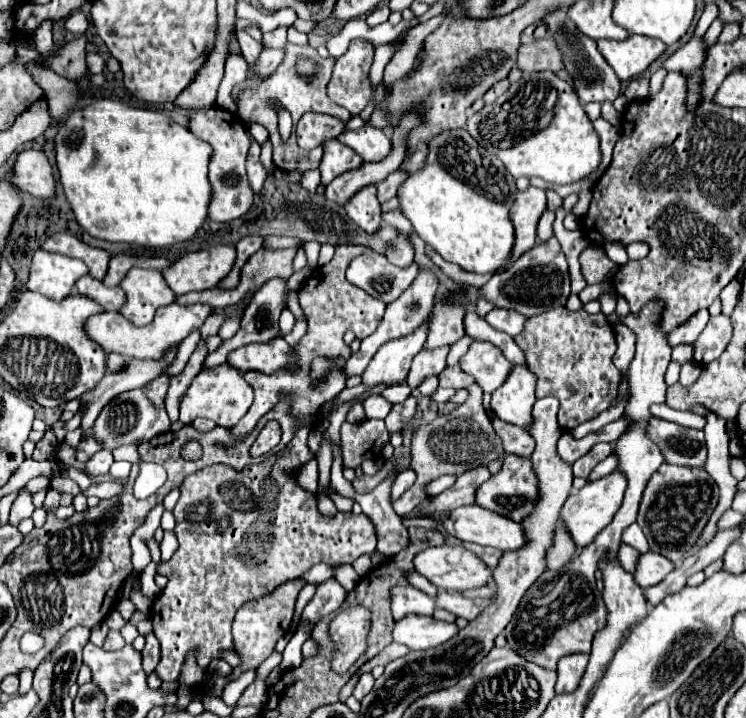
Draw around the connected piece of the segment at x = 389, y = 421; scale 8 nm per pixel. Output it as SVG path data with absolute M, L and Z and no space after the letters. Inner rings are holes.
M410 395L404 403L396 403L392 407L392 411L388 413L388 417L384 419L386 421L386 429L392 433L402 433L406 429L408 423L412 423L414 419L414 413L416 413L416 399L414 395Z

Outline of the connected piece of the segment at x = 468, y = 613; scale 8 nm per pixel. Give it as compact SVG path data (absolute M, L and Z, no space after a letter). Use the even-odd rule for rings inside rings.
M438 591L438 595L436 595L436 607L438 609L446 609L446 611L454 613L456 617L464 617L468 621L476 619L476 615L480 615L480 611L486 605L488 605L488 601L482 601L482 599L466 599L460 593Z

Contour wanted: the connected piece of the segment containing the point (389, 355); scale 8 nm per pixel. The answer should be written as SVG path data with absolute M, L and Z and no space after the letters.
M432 313L410 335L404 335L404 337L398 337L398 339L390 339L388 343L384 343L376 351L372 361L368 363L366 371L362 373L362 383L366 387L374 387L378 383L386 383L386 385L402 383L406 379L408 371L410 371L412 359L422 349L426 337L428 337L430 321L432 321Z

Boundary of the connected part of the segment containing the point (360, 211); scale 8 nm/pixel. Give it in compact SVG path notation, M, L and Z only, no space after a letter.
M362 187L356 195L352 195L346 205L346 215L364 231L376 233L380 227L380 203L376 199L376 187Z

